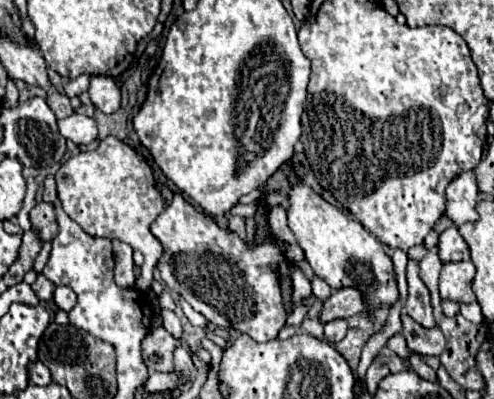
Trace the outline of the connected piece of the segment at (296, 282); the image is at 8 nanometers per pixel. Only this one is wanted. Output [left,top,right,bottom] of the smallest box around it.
[292,270,312,304]

